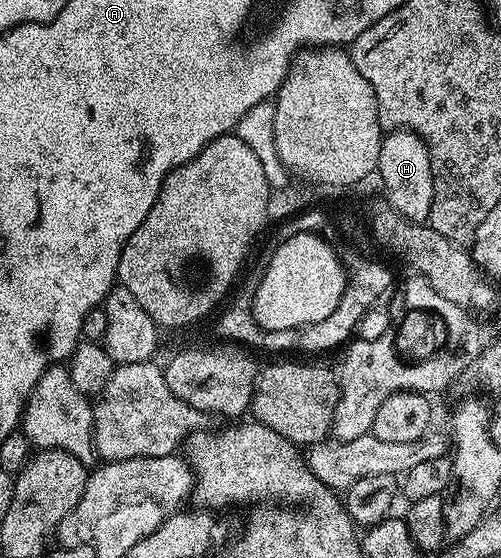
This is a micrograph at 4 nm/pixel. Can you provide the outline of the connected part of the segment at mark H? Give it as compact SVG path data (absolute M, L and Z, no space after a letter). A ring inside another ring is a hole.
M389 130L381 137L375 173L380 174L387 205L407 222L427 223L434 204L434 176L430 152L426 144L412 130Z

